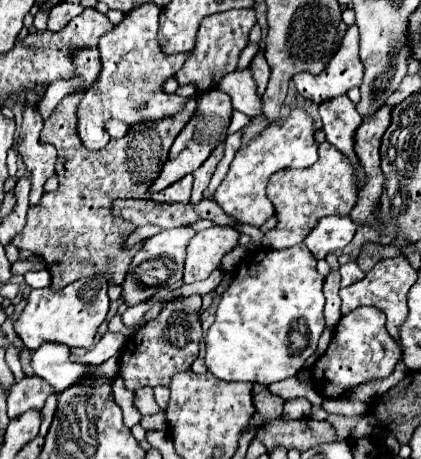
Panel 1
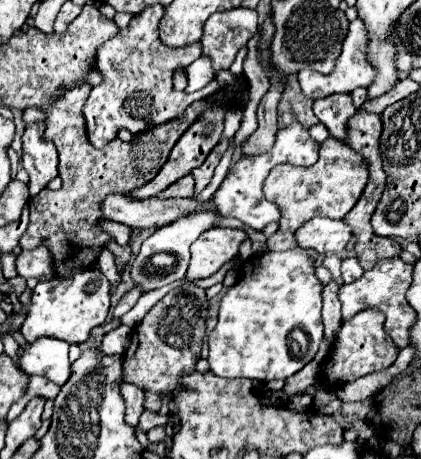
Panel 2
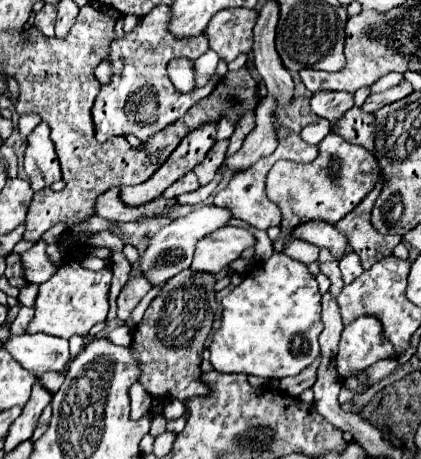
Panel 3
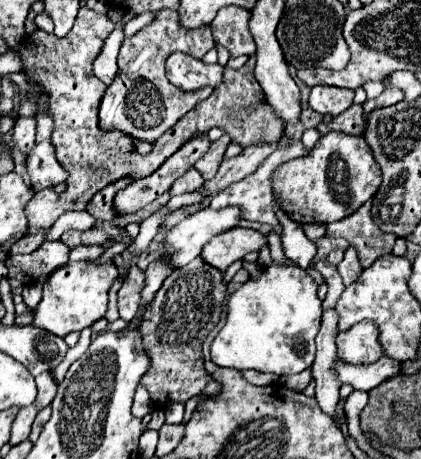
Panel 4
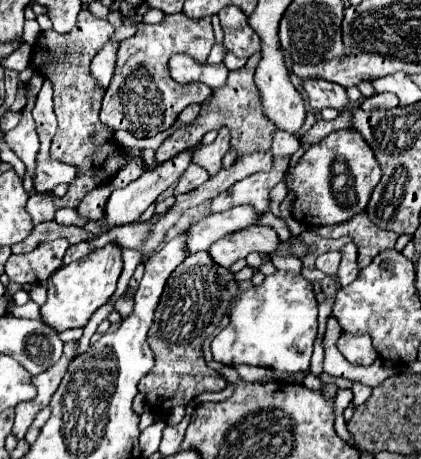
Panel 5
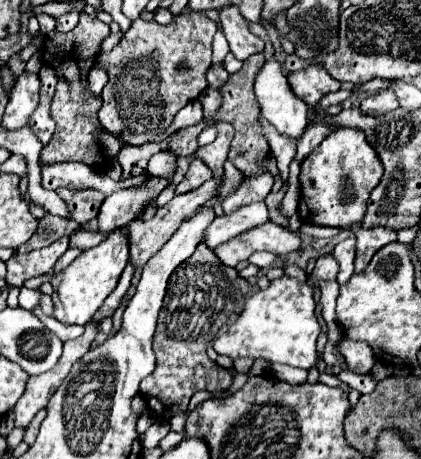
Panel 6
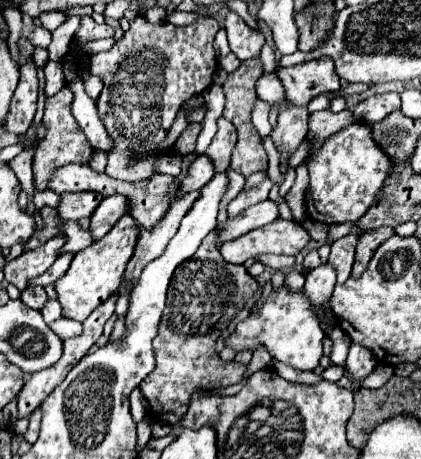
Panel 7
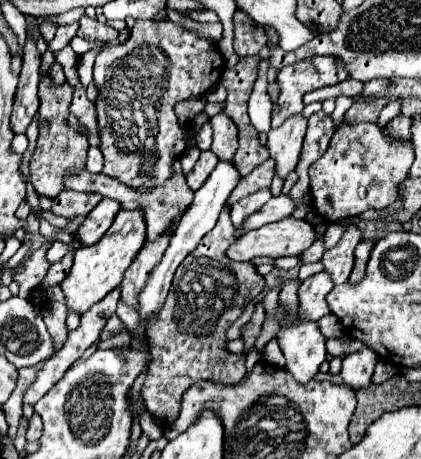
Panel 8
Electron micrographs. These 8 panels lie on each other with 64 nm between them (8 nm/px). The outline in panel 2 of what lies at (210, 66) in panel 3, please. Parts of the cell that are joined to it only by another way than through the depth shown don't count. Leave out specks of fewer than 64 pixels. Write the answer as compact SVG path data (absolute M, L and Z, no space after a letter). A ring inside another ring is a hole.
M200 56L186 70L188 70L188 88L186 88L186 92L196 92L196 90L204 88L208 82L214 80L212 60L208 56Z

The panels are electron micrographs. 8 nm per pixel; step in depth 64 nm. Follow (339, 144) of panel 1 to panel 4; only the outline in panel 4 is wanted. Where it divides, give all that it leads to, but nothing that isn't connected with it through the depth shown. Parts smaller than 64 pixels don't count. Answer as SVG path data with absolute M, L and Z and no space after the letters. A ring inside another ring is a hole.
M322 84L322 86L312 86L308 104L312 110L320 114L336 116L352 106L352 98L354 98L354 90L344 90L344 88Z

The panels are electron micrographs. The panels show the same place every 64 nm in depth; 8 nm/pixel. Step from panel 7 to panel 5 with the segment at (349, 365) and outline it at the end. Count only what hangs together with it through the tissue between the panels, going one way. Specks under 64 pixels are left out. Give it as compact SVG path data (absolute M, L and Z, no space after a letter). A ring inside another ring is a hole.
M346 332L338 340L338 350L350 364L358 366L370 366L378 356L372 348L372 340L368 336L348 336Z

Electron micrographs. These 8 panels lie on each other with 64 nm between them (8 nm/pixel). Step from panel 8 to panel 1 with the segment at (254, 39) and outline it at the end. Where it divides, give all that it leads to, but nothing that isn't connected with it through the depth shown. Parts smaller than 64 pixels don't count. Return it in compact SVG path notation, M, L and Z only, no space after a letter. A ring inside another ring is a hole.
M232 10L232 12L220 12L220 14L212 14L208 18L202 20L200 24L200 32L196 38L196 46L192 50L192 56L186 60L184 68L176 74L178 82L190 84L194 82L198 86L198 90L206 90L206 88L216 88L216 84L220 82L220 78L228 72L234 72L236 68L236 60L242 52L242 48L248 44L248 34L256 24L256 12L252 10Z

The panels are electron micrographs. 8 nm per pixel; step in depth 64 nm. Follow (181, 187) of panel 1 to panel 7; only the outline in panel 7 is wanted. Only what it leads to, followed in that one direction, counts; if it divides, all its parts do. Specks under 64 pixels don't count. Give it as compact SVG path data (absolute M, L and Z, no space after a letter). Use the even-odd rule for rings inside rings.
M200 154L200 156L192 162L188 174L182 178L182 188L184 188L184 192L200 190L200 188L214 176L214 172L216 172L216 170L214 170L212 160L210 160L206 154Z

